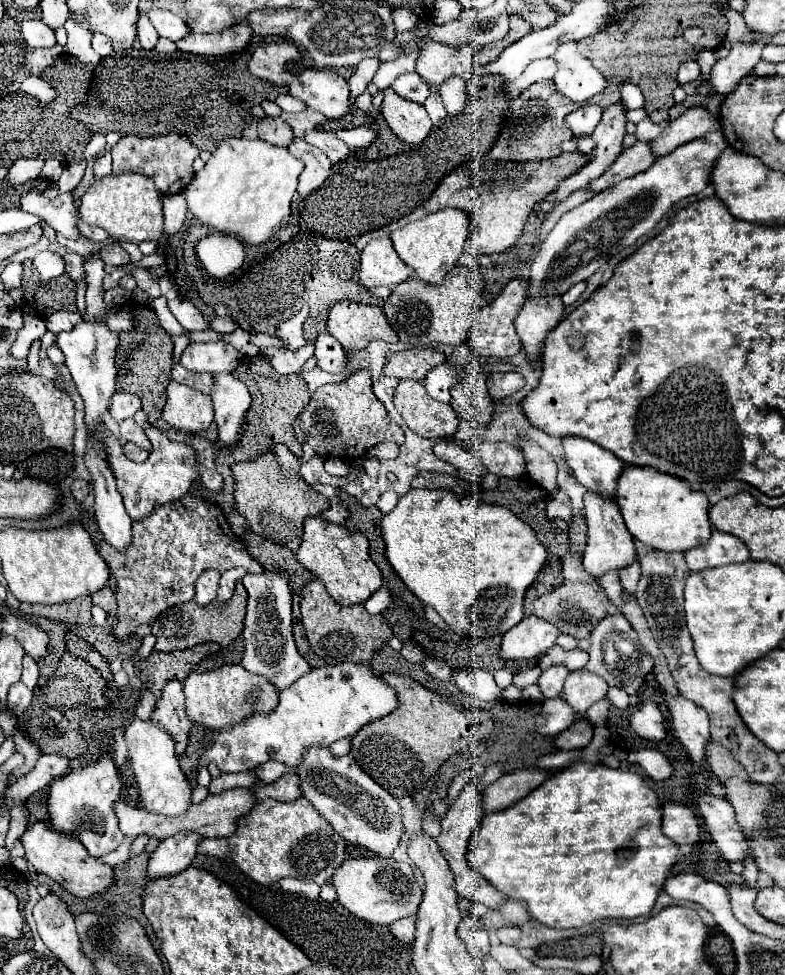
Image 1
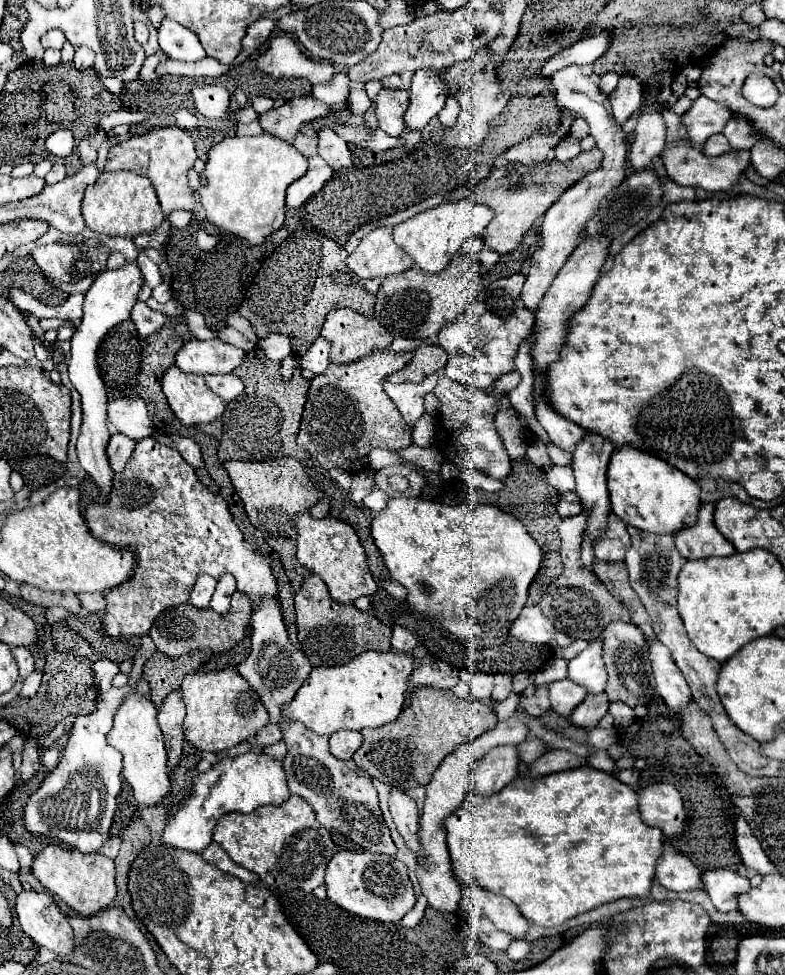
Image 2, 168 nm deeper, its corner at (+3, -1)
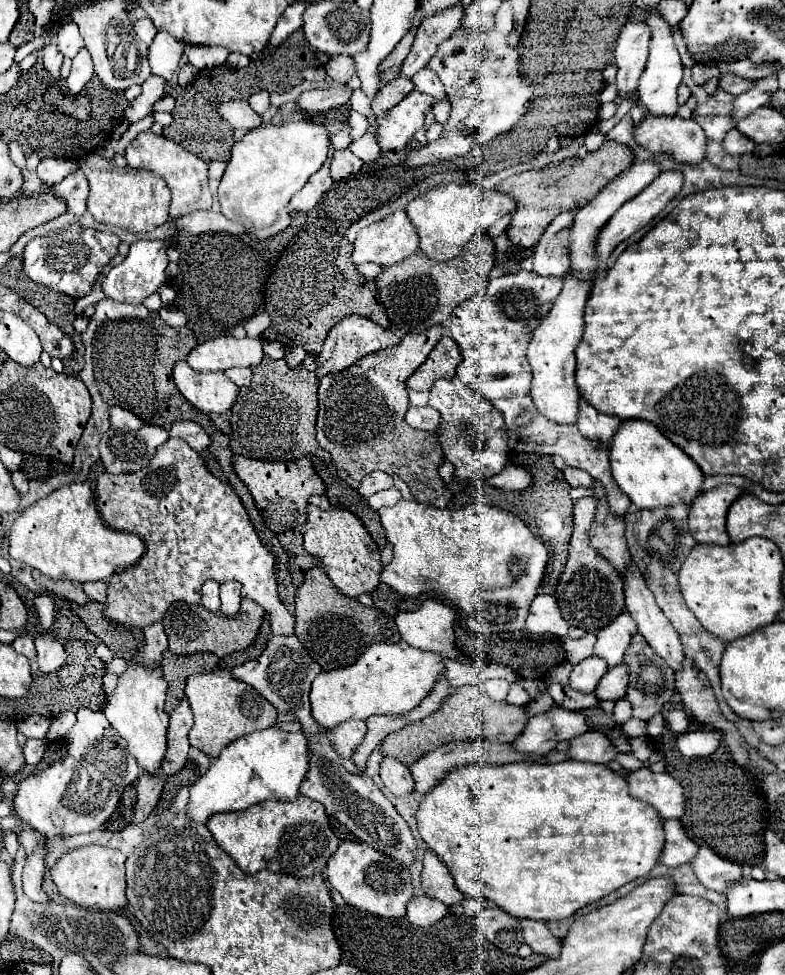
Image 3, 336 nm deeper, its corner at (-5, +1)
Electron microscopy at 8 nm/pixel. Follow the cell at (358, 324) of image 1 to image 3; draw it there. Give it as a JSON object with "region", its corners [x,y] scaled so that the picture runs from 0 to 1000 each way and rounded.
{"region":[[[445,323],[442,327],[434,327],[417,344],[414,352],[411,352],[411,358],[409,362],[404,364],[404,387],[414,387],[417,383],[429,383],[429,381],[437,381],[442,376],[447,376],[452,370],[462,368],[465,364],[470,362],[478,362],[483,358],[493,358],[493,356],[503,356],[511,348],[496,339],[496,337],[488,337],[483,335],[480,331],[475,331],[473,327],[468,325],[457,325],[457,323]]]}

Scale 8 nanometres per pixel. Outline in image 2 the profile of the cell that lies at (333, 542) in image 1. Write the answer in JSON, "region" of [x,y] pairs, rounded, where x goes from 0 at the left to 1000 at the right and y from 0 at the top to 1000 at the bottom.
{"region":[[[381,526],[378,545],[381,545],[381,551],[378,551],[381,577],[414,596],[419,610],[429,618],[450,618],[455,612],[475,610],[480,606],[480,598],[475,596],[473,586],[468,582],[465,565],[447,538],[429,534],[424,530],[401,532],[394,526]]]}

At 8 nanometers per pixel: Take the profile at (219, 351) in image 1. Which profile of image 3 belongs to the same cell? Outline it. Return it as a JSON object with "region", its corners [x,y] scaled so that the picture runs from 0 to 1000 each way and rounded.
{"region":[[[294,344],[264,348],[251,354],[238,372],[251,381],[287,381],[292,376],[325,376],[338,366],[335,350],[325,346],[299,348]]]}

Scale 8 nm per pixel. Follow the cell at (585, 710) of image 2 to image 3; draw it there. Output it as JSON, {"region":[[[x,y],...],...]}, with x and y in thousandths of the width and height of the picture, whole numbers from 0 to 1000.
{"region":[[[789,680],[768,692],[758,711],[763,719],[789,719],[796,715],[799,705],[801,705],[801,686],[796,680]]]}

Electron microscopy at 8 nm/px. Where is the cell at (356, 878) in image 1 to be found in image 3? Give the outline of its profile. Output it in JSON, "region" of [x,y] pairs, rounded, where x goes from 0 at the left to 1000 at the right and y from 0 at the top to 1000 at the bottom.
{"region":[[[460,863],[432,865],[429,873],[417,883],[414,895],[422,910],[427,910],[445,928],[478,936],[483,941],[513,941],[516,930],[526,920],[521,891]]]}

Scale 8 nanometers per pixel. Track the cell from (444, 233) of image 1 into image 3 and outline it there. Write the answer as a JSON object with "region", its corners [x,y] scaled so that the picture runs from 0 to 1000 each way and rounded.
{"region":[[[562,188],[541,198],[534,198],[521,210],[518,221],[524,229],[534,235],[534,253],[536,257],[554,266],[569,268],[587,259],[590,251],[610,237],[620,237],[633,225],[643,223],[656,214],[656,204],[646,198],[636,198],[633,194],[618,194],[605,188]]]}

